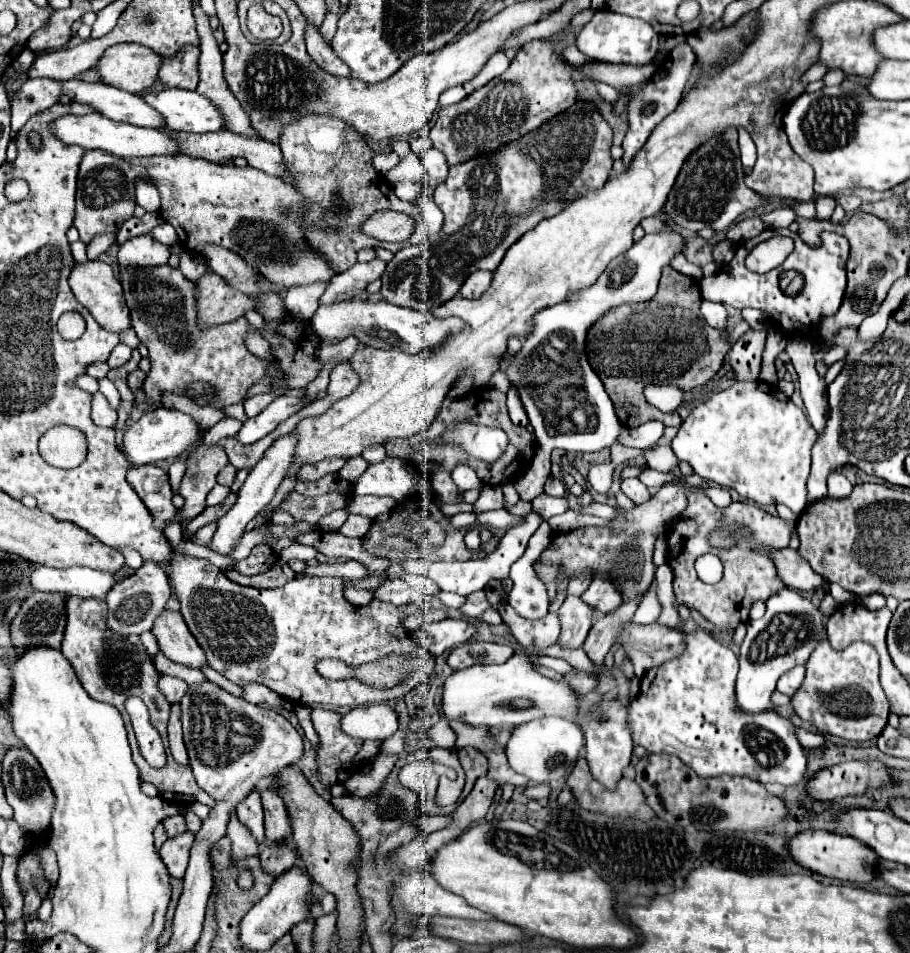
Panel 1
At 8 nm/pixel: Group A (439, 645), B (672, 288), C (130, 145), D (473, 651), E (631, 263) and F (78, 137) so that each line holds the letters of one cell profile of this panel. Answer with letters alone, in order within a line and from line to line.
A
B
C F
D
E

